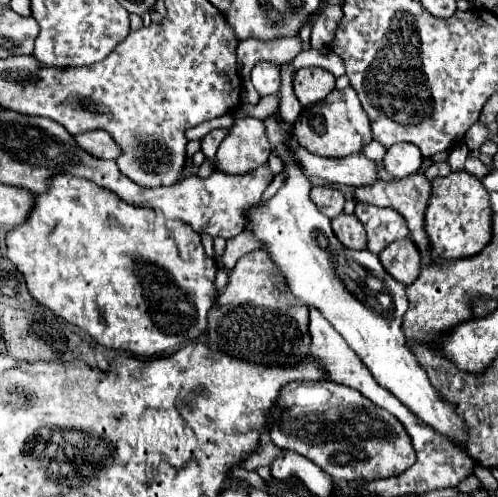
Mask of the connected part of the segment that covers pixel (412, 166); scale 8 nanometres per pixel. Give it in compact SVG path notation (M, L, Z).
M394 144L384 156L384 168L394 178L406 178L418 172L422 164L422 154L414 144Z

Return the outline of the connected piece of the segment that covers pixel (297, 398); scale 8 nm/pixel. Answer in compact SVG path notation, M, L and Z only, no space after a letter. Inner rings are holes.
M330 380L320 382L290 382L282 388L280 402L276 406L276 422L270 430L270 438L278 448L294 450L306 458L310 458L316 466L328 472L334 480L378 480L402 474L416 460L416 452L412 448L412 440L404 430L402 422L390 412L382 410L380 424L380 408L362 396L358 390L350 386L342 386Z

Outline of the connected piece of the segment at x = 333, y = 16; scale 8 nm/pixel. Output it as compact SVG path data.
M326 6L326 10L312 24L310 34L312 48L324 48L334 40L334 32L340 24L340 18L342 18L342 6Z

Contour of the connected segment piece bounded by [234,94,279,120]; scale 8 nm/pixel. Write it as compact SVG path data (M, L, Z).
M276 94L262 97L260 99L260 102L256 105L243 103L241 108L238 110L243 112L235 113L234 120L237 120L237 118L242 118L244 116L250 116L264 120L266 116L276 113L278 111L278 106L279 100Z

